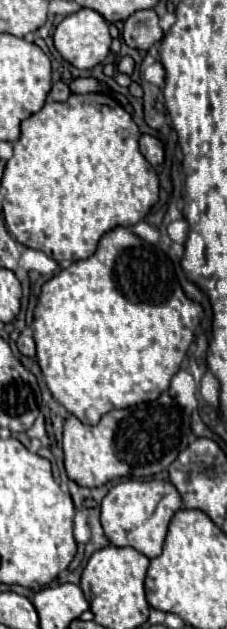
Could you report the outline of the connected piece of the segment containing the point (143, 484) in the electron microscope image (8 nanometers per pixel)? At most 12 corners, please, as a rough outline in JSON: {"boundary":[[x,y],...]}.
{"boundary":[[126,479],[102,499],[112,545],[162,553],[182,499],[170,481]]}

